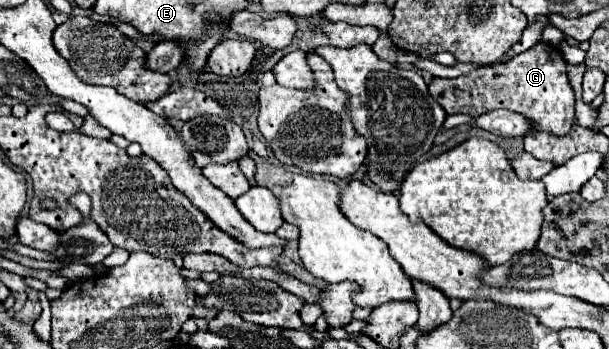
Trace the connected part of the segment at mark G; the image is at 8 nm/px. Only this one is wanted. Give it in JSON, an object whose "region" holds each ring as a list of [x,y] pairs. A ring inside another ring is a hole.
{"region":[[[538,42],[530,50],[516,54],[508,62],[482,66],[474,72],[462,74],[454,80],[432,78],[430,80],[430,96],[446,110],[446,114],[486,114],[496,108],[506,108],[526,116],[532,122],[530,132],[548,132],[554,136],[564,136],[574,126],[574,90],[566,76],[566,62],[562,54]]]}

